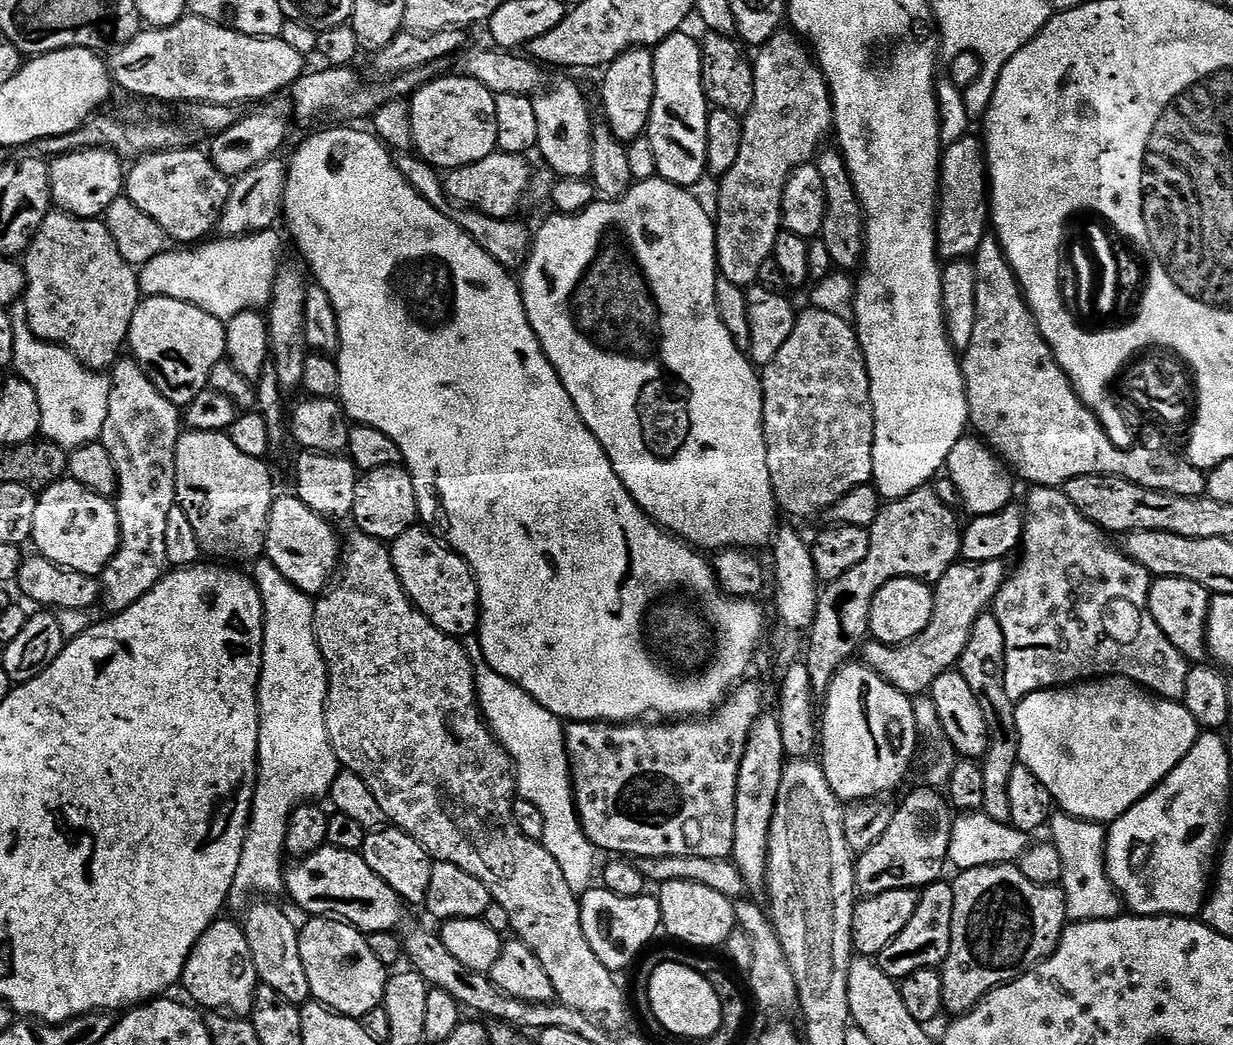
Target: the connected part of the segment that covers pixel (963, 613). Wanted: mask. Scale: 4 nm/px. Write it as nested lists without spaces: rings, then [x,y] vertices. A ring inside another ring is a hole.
[[[964,560],[950,566],[950,570],[946,570],[944,577],[934,585],[934,614],[926,630],[905,644],[883,644],[869,639],[862,648],[863,663],[874,670],[874,674],[890,682],[890,686],[905,692],[909,698],[920,698],[931,693],[934,682],[959,665],[962,650],[966,650],[966,642],[970,642],[970,630],[974,630],[974,622],[978,622],[978,618],[993,607],[1006,579],[1004,567],[1006,564],[1003,560]]]

